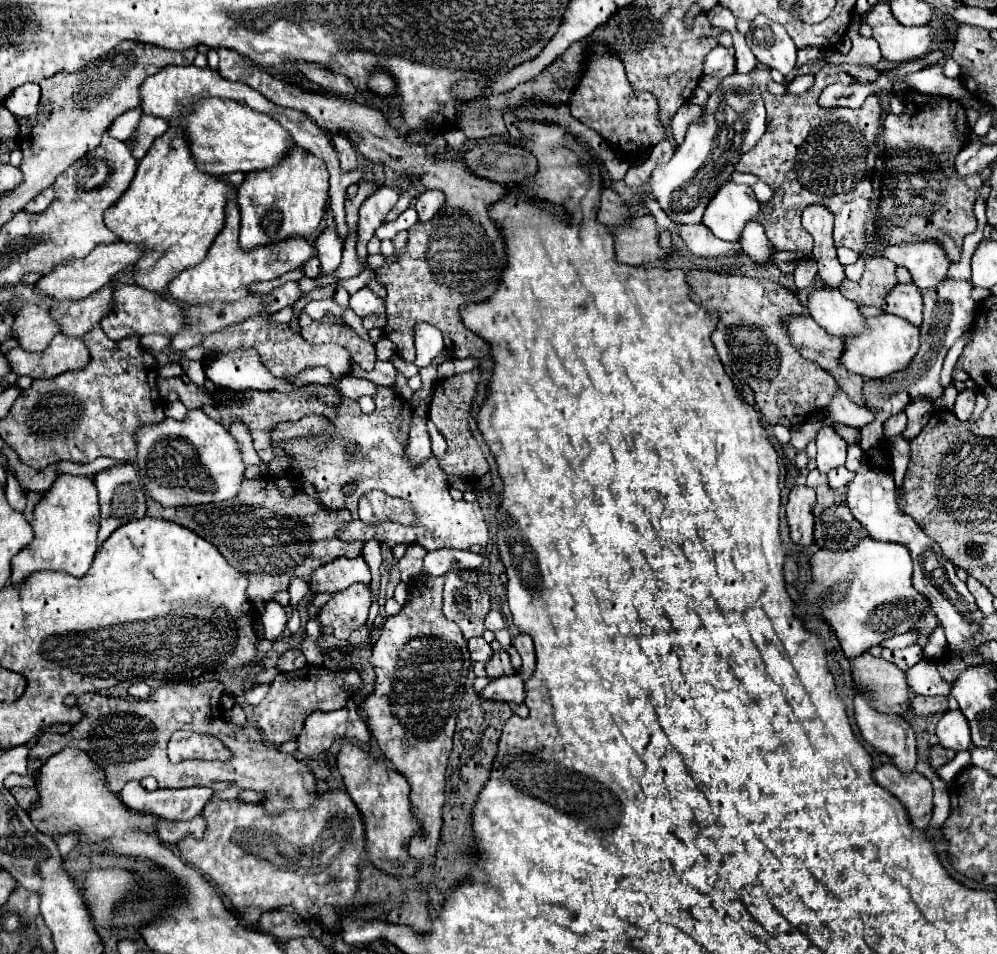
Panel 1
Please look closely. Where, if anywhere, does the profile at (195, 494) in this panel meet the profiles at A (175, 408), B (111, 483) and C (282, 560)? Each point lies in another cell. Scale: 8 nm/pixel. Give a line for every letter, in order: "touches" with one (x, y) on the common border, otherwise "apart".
A: touches (178, 419)
B: touches (140, 480)
C: touches (194, 505)

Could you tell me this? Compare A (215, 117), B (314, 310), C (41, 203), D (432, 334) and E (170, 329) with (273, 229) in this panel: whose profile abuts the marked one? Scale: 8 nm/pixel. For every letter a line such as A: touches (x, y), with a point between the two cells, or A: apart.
A: touches (271, 166)
B: apart
C: apart
D: apart
E: apart

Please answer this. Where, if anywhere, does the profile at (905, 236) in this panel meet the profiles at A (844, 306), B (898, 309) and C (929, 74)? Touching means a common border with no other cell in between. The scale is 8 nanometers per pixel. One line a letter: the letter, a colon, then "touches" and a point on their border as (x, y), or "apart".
A: apart
B: apart
C: touches (932, 94)

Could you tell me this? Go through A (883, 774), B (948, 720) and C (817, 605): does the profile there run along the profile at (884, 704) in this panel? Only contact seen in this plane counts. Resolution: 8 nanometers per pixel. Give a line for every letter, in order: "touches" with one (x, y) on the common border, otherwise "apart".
A: apart
B: apart
C: touches (859, 654)

